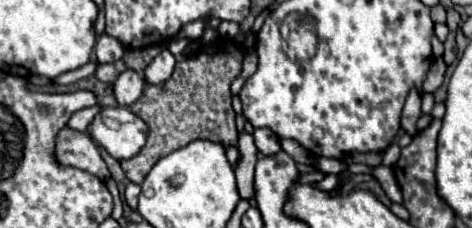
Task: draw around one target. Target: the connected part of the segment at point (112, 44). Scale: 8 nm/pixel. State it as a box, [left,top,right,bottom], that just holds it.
[95,35,125,63]

